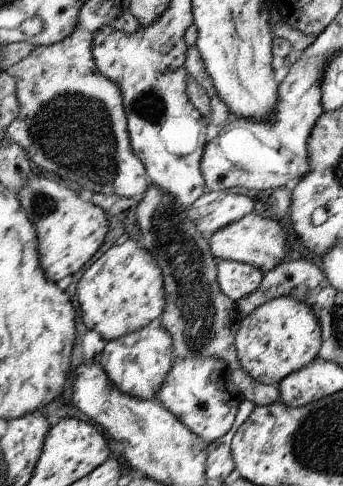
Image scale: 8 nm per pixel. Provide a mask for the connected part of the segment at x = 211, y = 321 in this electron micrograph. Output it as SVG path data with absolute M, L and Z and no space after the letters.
M155 183L148 187L138 201L136 218L141 230L140 243L147 247L162 268L165 276L166 308L160 317L164 328L173 337L178 360L199 355L224 360L230 370L231 384L238 388L241 395L256 405L269 406L280 402L280 390L276 385L266 385L256 381L243 370L236 353L236 336L243 317L239 314L236 301L232 301L218 283L218 265L210 251L208 239L196 229L196 224L188 217L185 208L171 193L160 189Z

